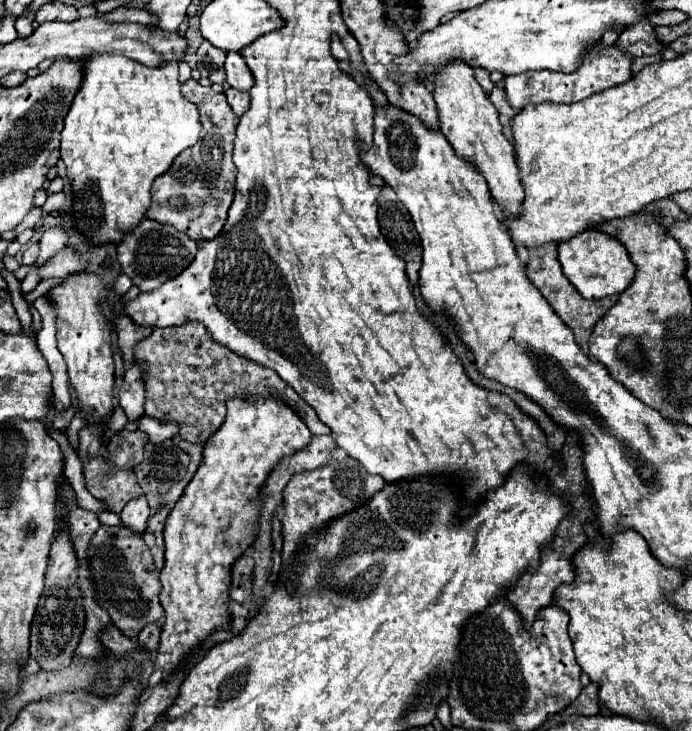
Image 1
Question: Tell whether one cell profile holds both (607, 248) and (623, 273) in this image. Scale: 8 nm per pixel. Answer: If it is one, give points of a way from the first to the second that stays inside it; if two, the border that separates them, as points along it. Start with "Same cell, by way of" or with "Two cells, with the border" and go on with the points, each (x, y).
Same cell, by way of (613, 262), (618, 267)

